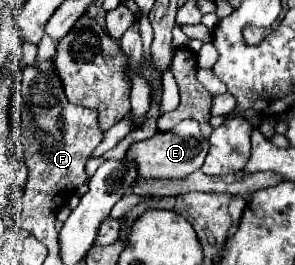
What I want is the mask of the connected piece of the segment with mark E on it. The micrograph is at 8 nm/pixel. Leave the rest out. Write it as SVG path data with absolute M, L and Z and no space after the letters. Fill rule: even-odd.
M182 120L168 132L156 132L152 138L134 142L126 158L136 164L138 176L142 178L186 178L190 172L198 170L204 164L210 142L202 136L196 120Z

